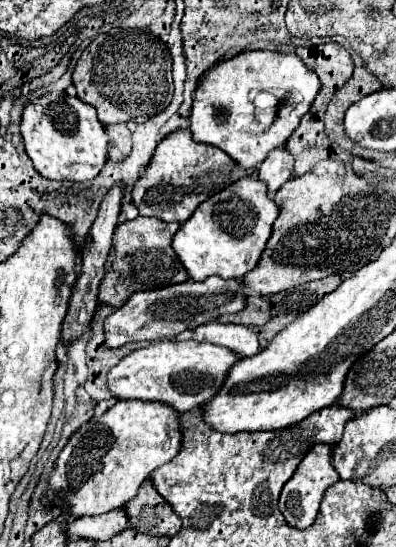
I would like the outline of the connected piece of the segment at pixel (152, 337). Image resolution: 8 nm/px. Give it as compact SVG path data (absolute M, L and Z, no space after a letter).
M208 277L206 281L184 281L180 285L170 285L154 291L134 293L120 309L116 309L104 323L106 345L122 347L134 341L158 341L174 339L186 329L196 329L198 325L210 323L226 313L238 313L246 307L246 287L242 279L222 279Z

